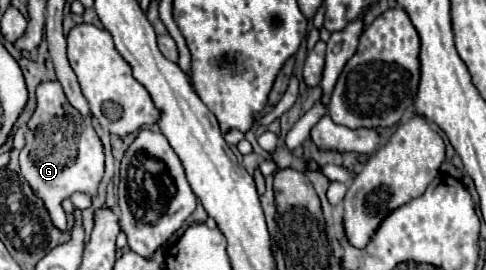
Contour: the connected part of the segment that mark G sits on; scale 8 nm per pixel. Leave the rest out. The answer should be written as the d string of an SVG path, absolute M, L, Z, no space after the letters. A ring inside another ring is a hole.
M44 82L36 88L36 110L34 110L32 118L28 120L26 144L20 150L18 162L20 162L20 174L26 178L28 186L34 190L34 194L44 202L52 224L62 232L68 230L68 218L62 208L62 202L66 198L70 198L74 192L84 192L88 196L98 194L98 186L104 176L102 142L100 142L98 134L94 132L94 128L90 126L90 122L86 122L78 114L78 110L74 110L70 106L70 102L66 100L62 86L58 82ZM70 124L82 124L82 132L84 132L84 134L78 134L74 156L70 154L70 150L68 150L68 154L62 154L60 150L56 150L56 136L60 134L66 138L66 134L70 132L70 128L68 128Z

